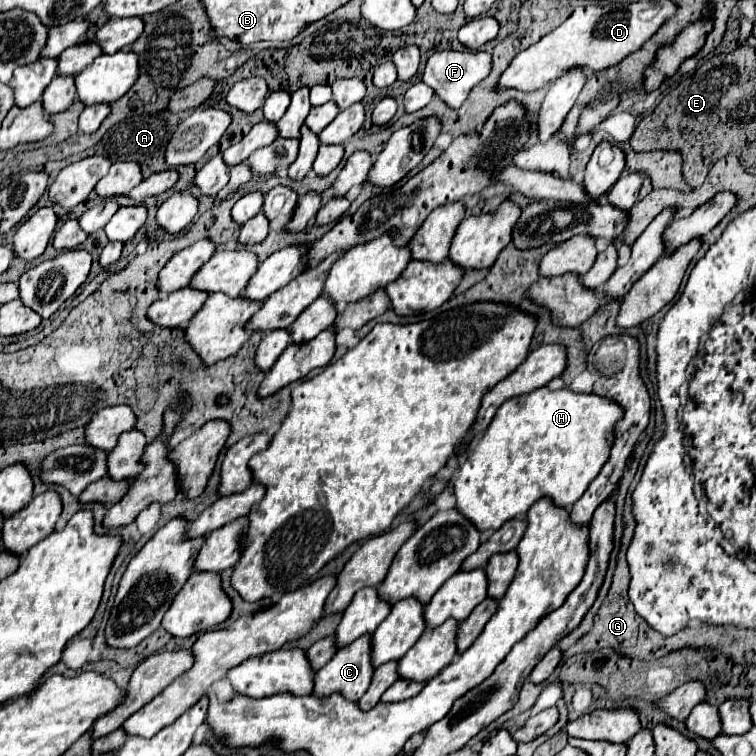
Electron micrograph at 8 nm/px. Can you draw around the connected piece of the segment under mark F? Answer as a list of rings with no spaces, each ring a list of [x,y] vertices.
[[[444,50],[444,52],[434,52],[430,60],[426,62],[422,82],[434,90],[434,94],[450,108],[460,108],[462,102],[466,100],[468,92],[490,74],[492,68],[492,56],[488,52],[454,52],[454,50]]]

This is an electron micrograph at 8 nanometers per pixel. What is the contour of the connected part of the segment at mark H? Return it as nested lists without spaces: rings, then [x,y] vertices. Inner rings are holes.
[[[544,386],[530,394],[510,398],[498,408],[486,434],[468,454],[468,460],[454,478],[456,510],[480,532],[488,532],[498,530],[508,520],[524,518],[528,508],[540,498],[550,498],[554,506],[570,508],[582,498],[590,482],[602,470],[602,464],[606,464],[614,442],[614,426],[622,418],[622,412],[624,410],[612,400],[596,394],[576,394],[568,388],[548,390]],[[518,402],[524,402],[524,408],[518,408]]]

